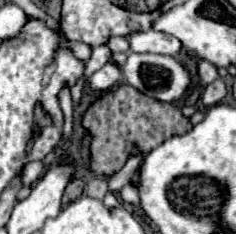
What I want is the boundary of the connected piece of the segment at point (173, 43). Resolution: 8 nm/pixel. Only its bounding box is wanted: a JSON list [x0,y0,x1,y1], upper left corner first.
[130,30,182,56]

